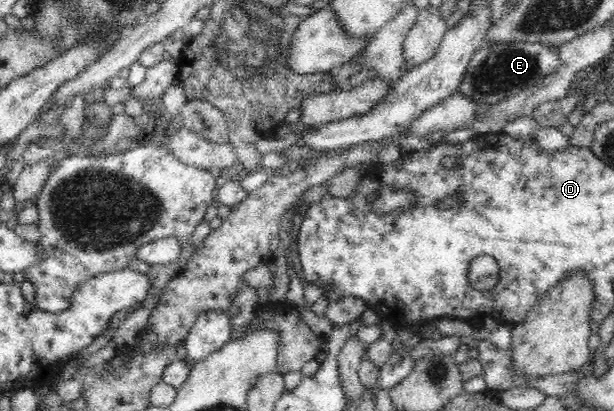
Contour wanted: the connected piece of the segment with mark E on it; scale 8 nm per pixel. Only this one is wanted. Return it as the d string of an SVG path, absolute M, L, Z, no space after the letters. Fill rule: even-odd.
M537 42L488 43L478 49L471 58L459 91L481 106L496 104L521 90L536 87L546 76L560 70L555 48Z

